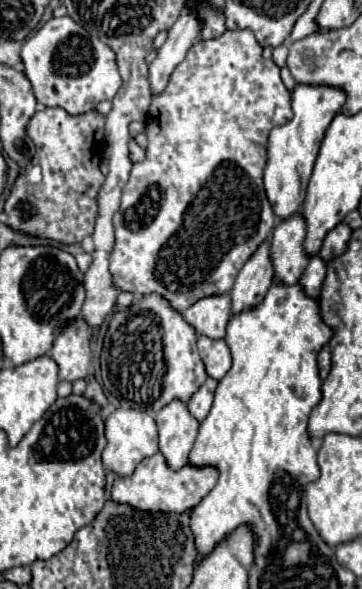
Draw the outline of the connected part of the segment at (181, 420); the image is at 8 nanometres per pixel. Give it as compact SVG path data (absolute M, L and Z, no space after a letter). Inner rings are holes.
M173 400L161 408L155 414L155 422L159 428L159 450L167 458L167 464L173 470L183 468L193 448L199 422L181 400Z

